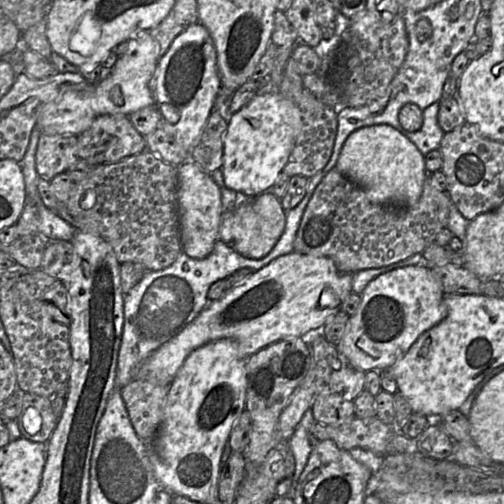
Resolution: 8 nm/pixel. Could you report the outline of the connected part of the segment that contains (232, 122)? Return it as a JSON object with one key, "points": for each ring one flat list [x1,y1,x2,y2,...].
{"points":[[278,91,257,94,240,110,230,114,221,167,225,185,241,198,254,198,270,191,288,162,302,124,299,107]]}

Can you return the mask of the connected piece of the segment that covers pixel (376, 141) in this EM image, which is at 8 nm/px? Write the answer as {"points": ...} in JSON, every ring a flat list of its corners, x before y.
{"points":[[387,124,366,126,352,132,342,146,335,167,360,186,373,203,400,210,419,200,429,175,424,155,408,138]]}

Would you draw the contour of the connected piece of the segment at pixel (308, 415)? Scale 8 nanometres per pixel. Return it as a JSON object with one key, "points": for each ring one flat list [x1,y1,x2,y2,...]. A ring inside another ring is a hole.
{"points":[[309,408,303,414,303,417,287,443,287,446,292,451,295,460,295,469,292,475,292,484,294,489,313,448,308,440,308,434,314,422,315,419,313,417,312,410]]}

